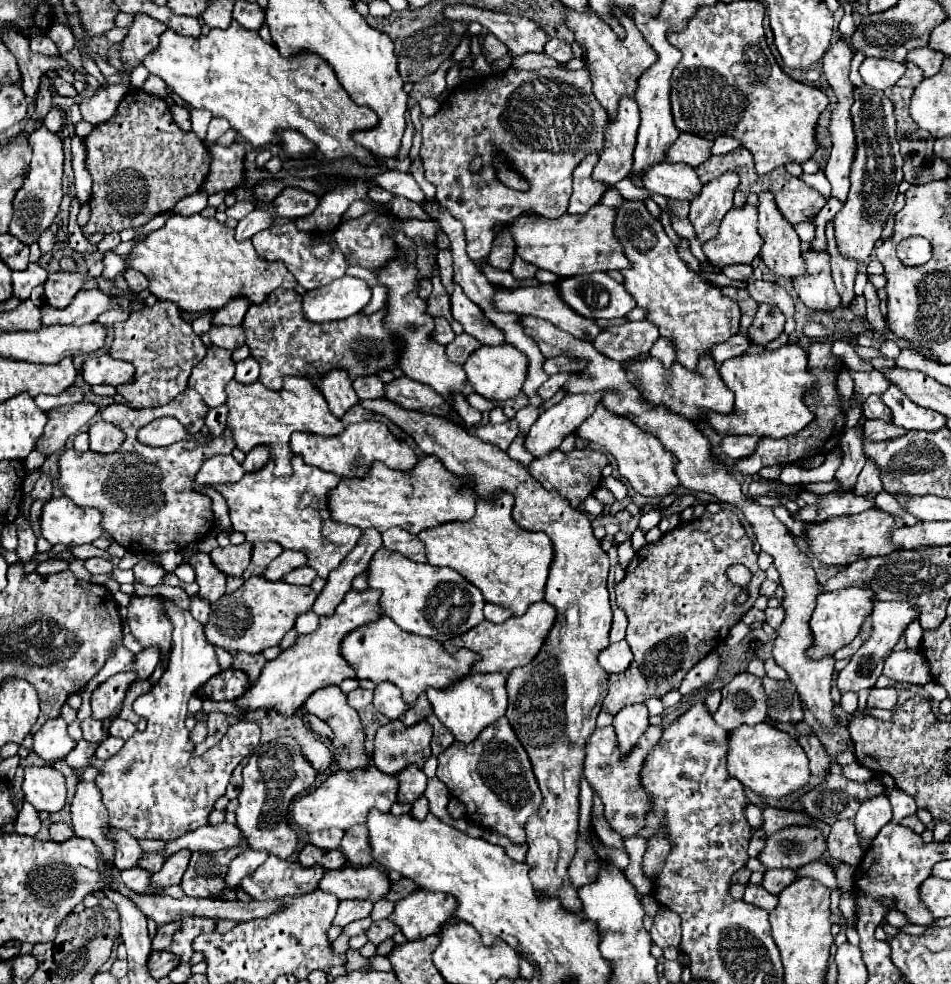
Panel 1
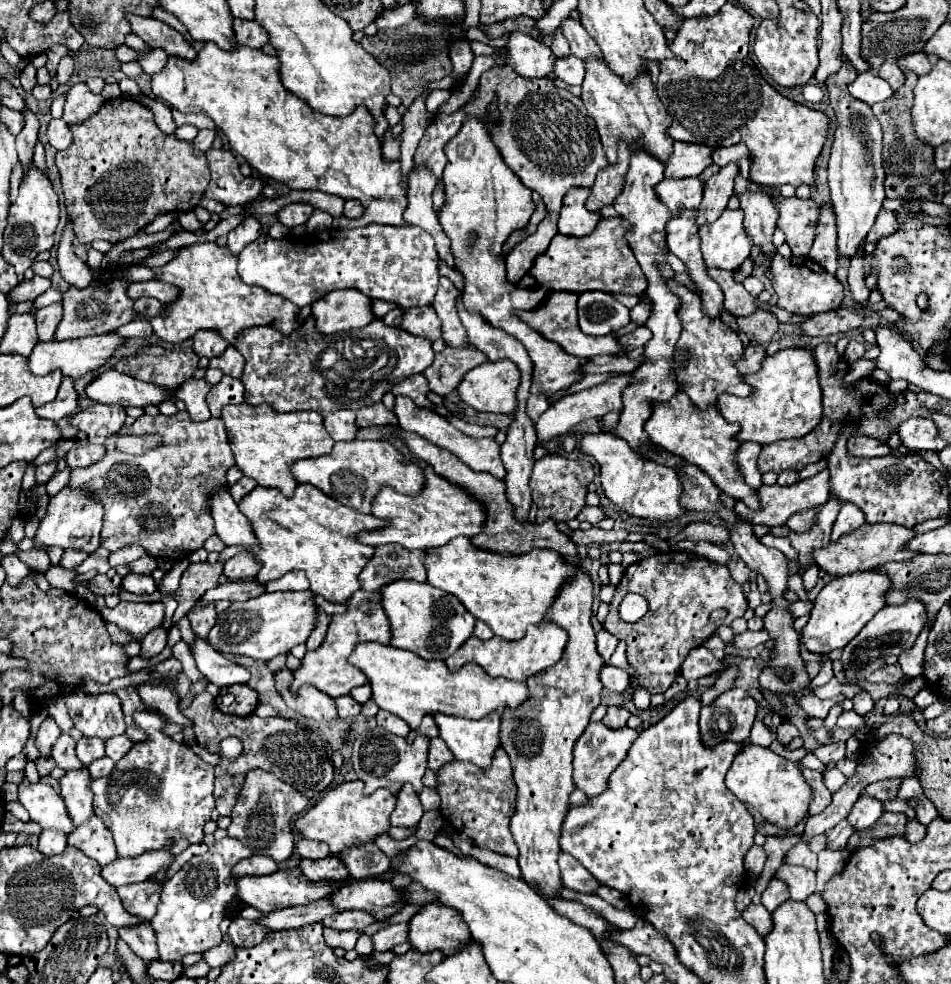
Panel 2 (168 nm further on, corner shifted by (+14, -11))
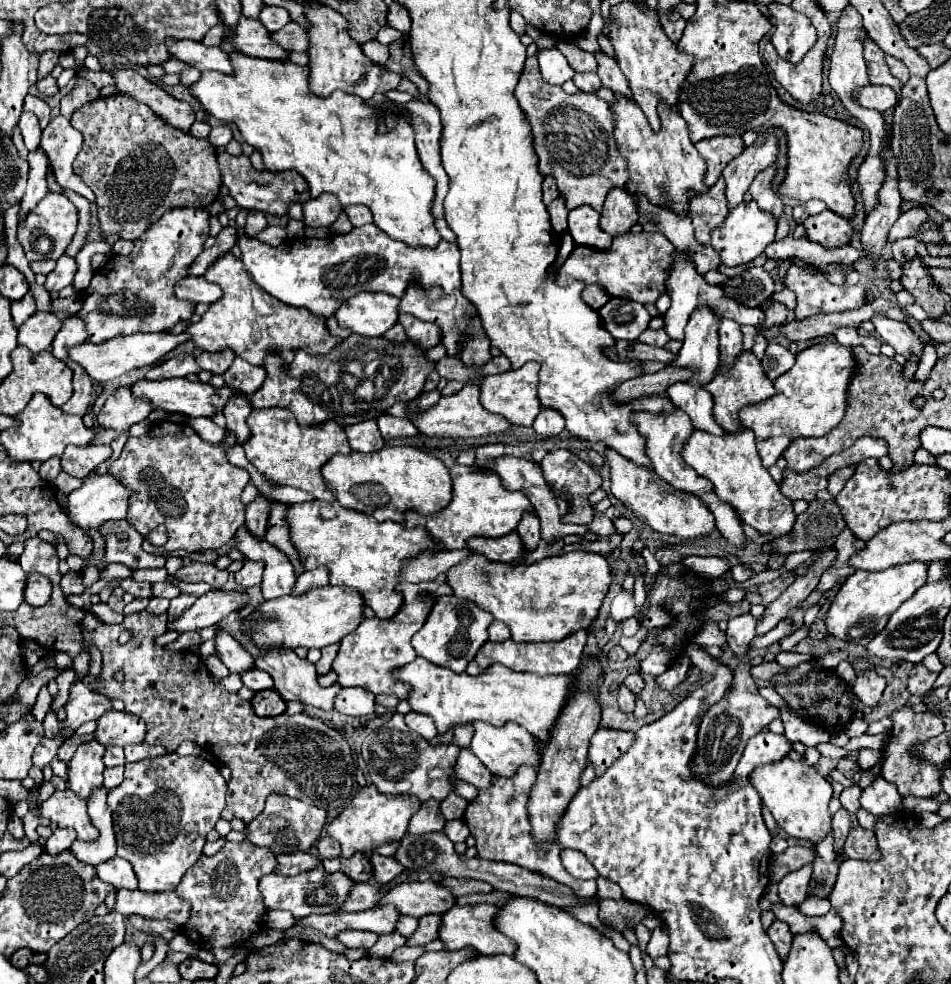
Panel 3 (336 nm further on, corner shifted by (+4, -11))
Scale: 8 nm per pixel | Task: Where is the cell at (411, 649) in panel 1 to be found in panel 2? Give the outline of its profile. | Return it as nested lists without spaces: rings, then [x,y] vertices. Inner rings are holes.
[[[364,642],[356,646],[348,662],[366,674],[372,686],[372,700],[382,710],[406,720],[412,730],[420,726],[426,714],[448,714],[480,720],[492,712],[502,714],[506,708],[516,710],[530,698],[526,682],[492,678],[478,664],[468,664],[456,672],[450,672],[440,660],[422,660],[418,654],[394,646],[382,646],[378,642]]]

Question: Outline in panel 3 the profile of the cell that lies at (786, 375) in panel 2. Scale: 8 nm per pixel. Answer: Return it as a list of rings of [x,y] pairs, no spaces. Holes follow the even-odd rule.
[[[820,342],[796,354],[794,366],[776,378],[776,396],[766,402],[758,402],[758,406],[744,406],[740,414],[740,422],[746,428],[752,428],[758,440],[772,436],[788,436],[788,438],[814,438],[828,434],[846,412],[846,386],[850,382],[850,374],[854,372],[852,348],[844,348],[838,342]]]

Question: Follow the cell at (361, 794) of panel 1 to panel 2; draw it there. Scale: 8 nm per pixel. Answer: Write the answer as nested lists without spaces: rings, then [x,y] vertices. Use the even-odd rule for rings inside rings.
[[[344,782],[338,784],[336,788],[328,790],[326,796],[310,810],[300,814],[294,822],[296,830],[304,838],[320,840],[330,846],[330,852],[336,856],[344,852],[346,848],[360,846],[366,842],[376,840],[380,834],[386,834],[390,828],[390,814],[396,808],[396,796],[394,796],[394,806],[392,806],[392,792],[390,790],[376,790],[370,796],[364,796],[364,782]]]

